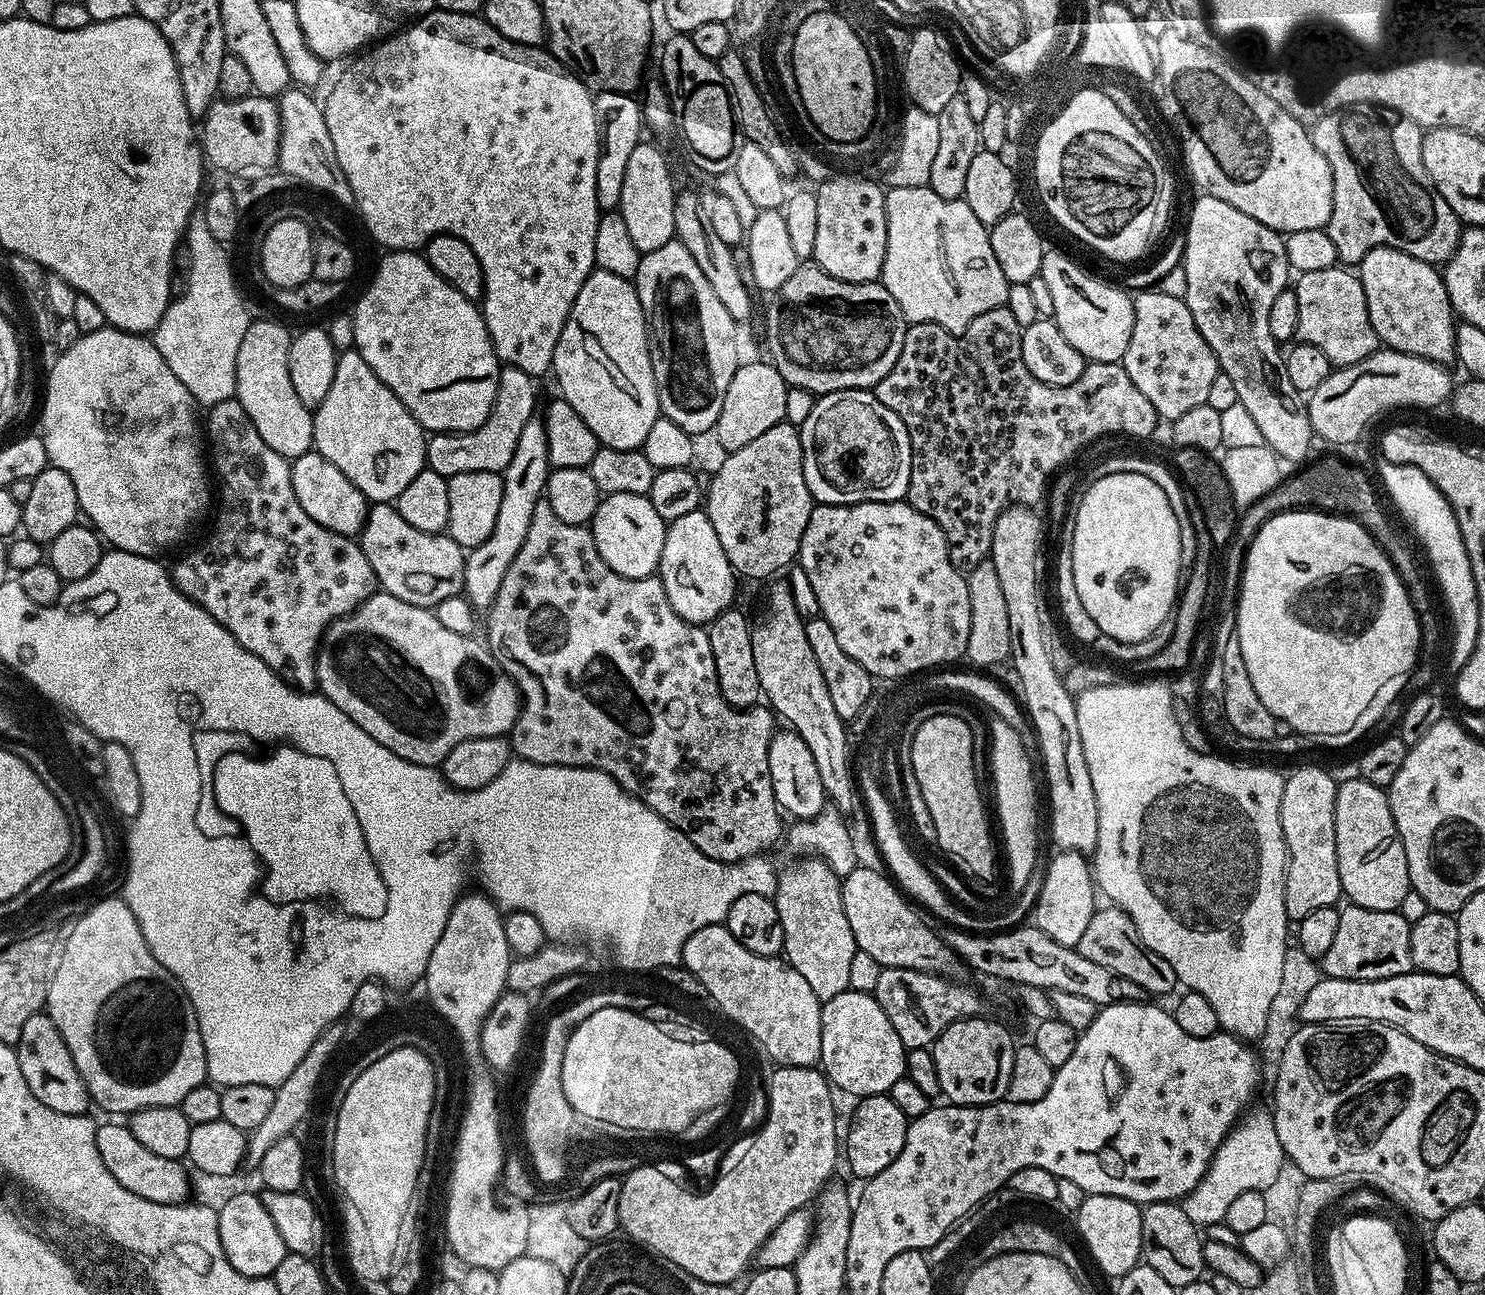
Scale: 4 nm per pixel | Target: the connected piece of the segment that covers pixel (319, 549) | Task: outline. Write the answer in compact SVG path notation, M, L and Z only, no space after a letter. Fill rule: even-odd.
M233 398L226 402L218 402L211 405L207 412L206 444L210 449L210 464L214 469L215 479L216 476L220 479L220 496L218 492L220 513L216 516L216 525L213 526L208 541L198 545L193 552L186 553L176 565L171 565L170 575L176 583L176 589L183 596L190 598L198 606L202 606L202 610L206 610L206 614L210 614L210 618L214 618L214 622L221 624L243 648L250 650L250 654L262 658L262 662L266 662L266 666L270 666L270 670L277 672L293 688L302 692L315 693L318 688L316 683L316 649L320 646L320 638L324 634L324 629L333 620L353 612L363 600L370 598L372 593L377 591L376 575L370 562L366 562L366 554L360 549L359 543L353 537L343 536L340 533L335 533L334 530L323 528L314 518L310 518L310 515L306 514L302 506L299 505L298 498L295 497L294 486L291 485L291 463L282 454L270 450L270 446L266 446L266 442L262 442L262 434L258 434L258 430L254 430L254 422L250 422L250 418L246 414L246 410L242 410L239 400Z

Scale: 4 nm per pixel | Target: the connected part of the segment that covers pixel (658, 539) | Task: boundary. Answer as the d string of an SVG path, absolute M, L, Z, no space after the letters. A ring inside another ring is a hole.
M607 493L596 507L590 527L594 546L610 570L626 578L646 578L659 569L666 521L647 496Z

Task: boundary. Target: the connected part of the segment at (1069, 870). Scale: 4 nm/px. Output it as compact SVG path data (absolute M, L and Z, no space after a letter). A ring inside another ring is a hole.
M1060 850L1055 854L1057 856L1048 864L1040 897L1037 895L1034 900L1034 924L1062 946L1076 948L1098 904L1094 891L1094 872L1081 853Z

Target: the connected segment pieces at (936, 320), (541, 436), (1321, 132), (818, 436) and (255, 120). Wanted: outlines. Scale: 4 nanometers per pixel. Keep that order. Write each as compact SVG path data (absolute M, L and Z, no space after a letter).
M902 186L885 191L884 201L889 208L886 210L888 233L882 283L894 294L894 302L898 302L908 324L937 324L959 334L968 329L974 318L986 314L986 310L1007 305L1009 282L1006 274L1002 274L1002 266L998 266L998 258L994 258L988 241L989 229L974 218L974 210L970 210L963 198L947 200L929 187Z
M535 415L530 418L530 422L526 422L526 427L518 437L518 446L514 446L514 458L510 458L510 462L504 467L502 502L498 509L498 518L494 522L494 530L490 538L486 538L486 542L467 553L464 561L463 595L468 597L473 608L491 608L498 594L498 586L502 586L502 578L506 578L510 562L514 562L514 554L518 554L518 550L522 550L522 542L526 542L526 530L530 530L534 506L545 495L549 471L546 426L543 419Z
M1353 106L1339 108L1311 125L1310 135L1318 154L1326 158L1334 182L1334 206L1326 231L1334 241L1336 259L1341 265L1356 266L1375 248L1402 250L1433 266L1443 266L1460 244L1462 222L1438 194L1422 162L1424 132L1410 118L1400 116L1393 108Z
M866 388L838 390L819 397L810 418L798 425L806 486L816 504L861 504L894 502L908 494L912 469L912 443L902 418L890 406L878 402L875 391Z
M259 94L237 100L216 99L202 117L202 151L211 167L213 164L227 174L275 169L280 159L279 103L273 97Z

